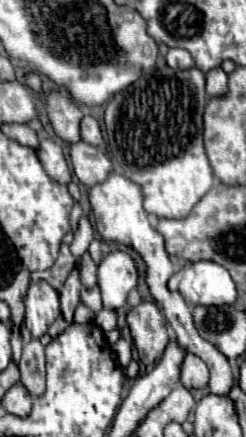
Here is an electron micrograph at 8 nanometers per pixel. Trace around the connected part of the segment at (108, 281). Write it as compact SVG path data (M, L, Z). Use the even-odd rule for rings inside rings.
M123 250L109 252L97 268L97 278L103 296L103 308L97 312L95 322L109 332L117 328L117 310L127 304L129 292L137 288L137 264Z

